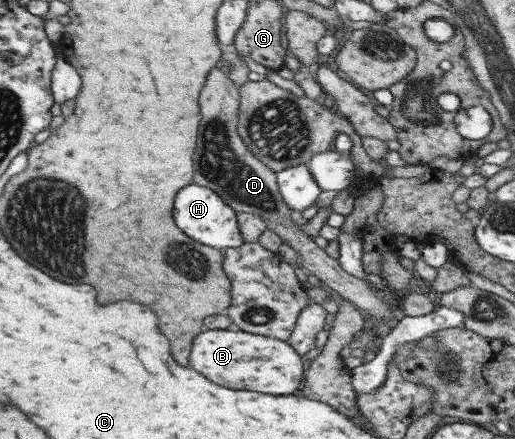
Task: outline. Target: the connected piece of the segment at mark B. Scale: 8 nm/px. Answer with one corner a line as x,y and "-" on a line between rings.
207,331
195,339
191,353
191,365
207,379
223,383
223,387
259,391
269,395
291,395
297,393
299,385
306,379
303,361
289,341
267,337
246,331

